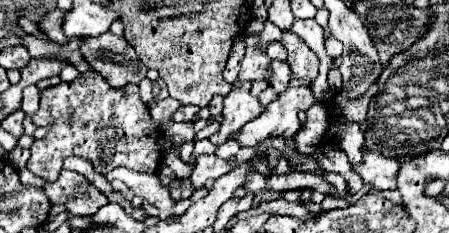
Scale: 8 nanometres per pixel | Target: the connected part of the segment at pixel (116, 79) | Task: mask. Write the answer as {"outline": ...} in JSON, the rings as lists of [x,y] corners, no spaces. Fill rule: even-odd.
{"outline":[[[106,32],[98,38],[88,38],[82,42],[80,52],[84,60],[108,80],[110,86],[122,88],[122,84],[138,84],[146,78],[146,64],[138,60],[136,50],[130,48],[124,36]]]}

